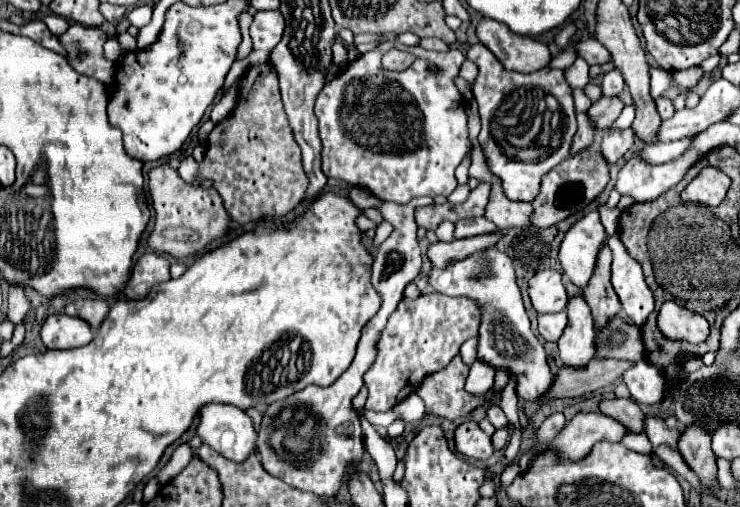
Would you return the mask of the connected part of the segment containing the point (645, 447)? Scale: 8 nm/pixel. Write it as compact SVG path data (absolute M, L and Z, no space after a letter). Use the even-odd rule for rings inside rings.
M628 434L628 436L624 436L622 444L634 452L644 452L644 454L652 452L652 444L646 434Z

